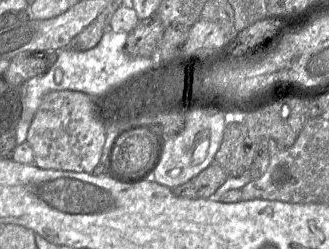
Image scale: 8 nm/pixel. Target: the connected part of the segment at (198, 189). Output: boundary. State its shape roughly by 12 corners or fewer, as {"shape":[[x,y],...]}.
{"shape":[[214,161],[172,190],[182,198],[209,198],[227,173]]}

